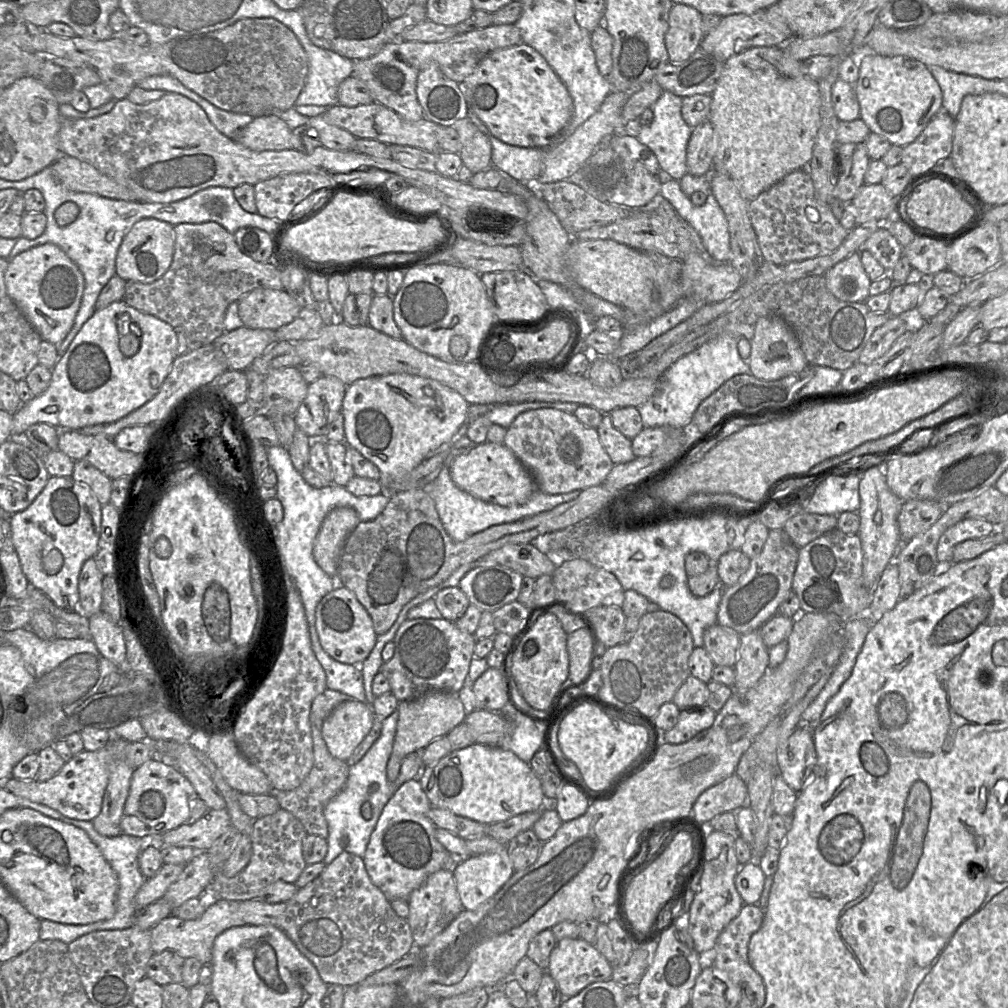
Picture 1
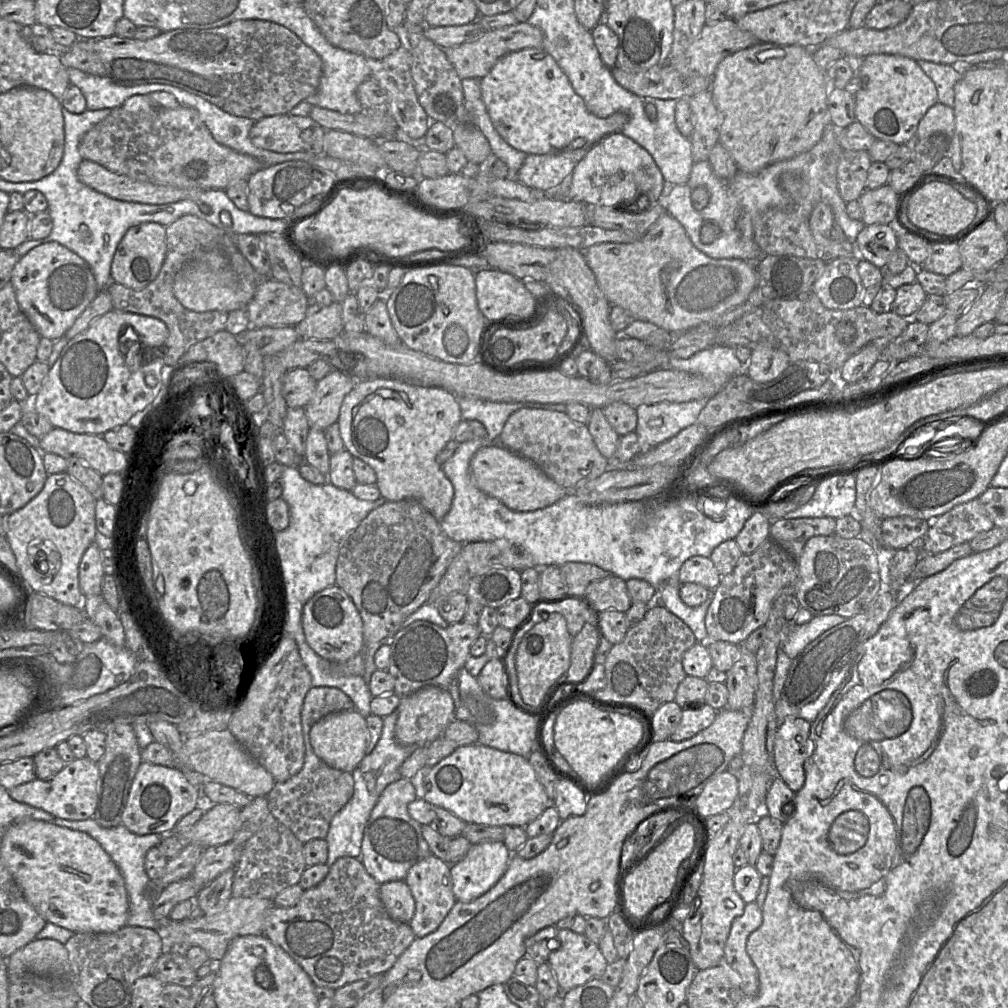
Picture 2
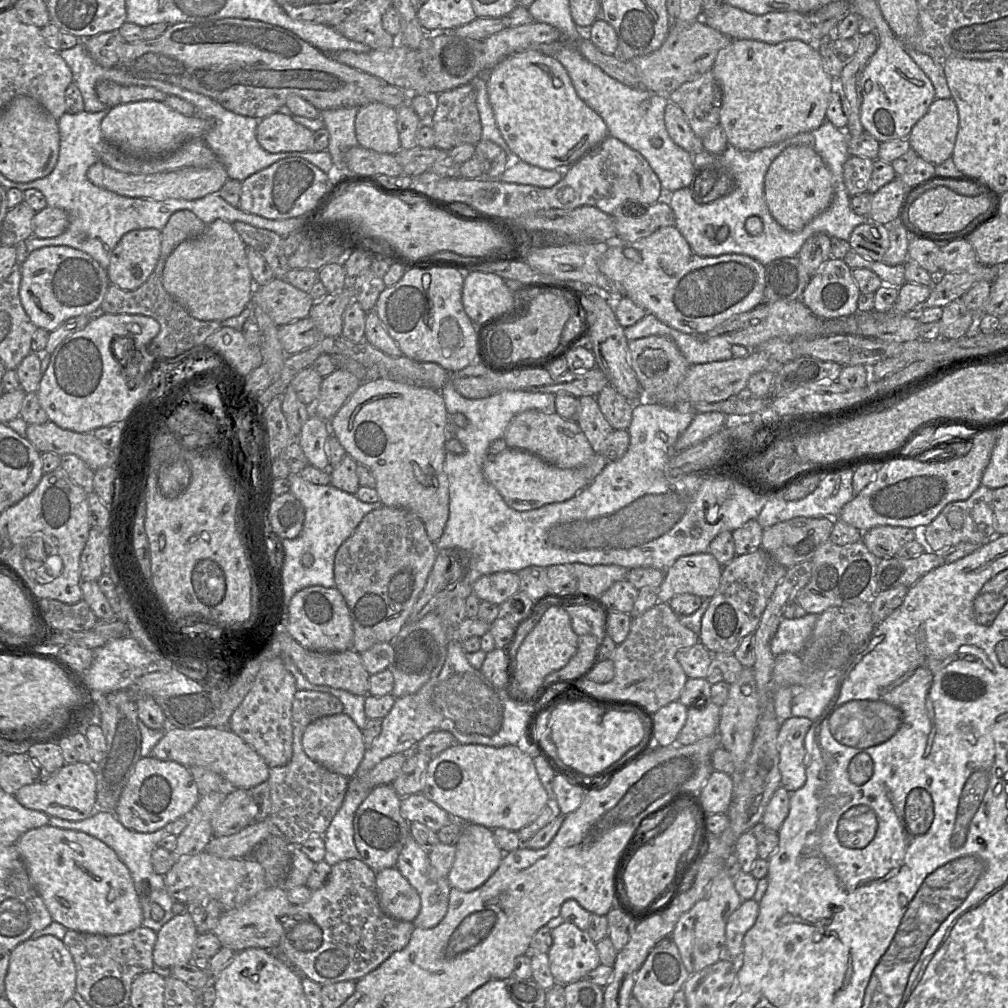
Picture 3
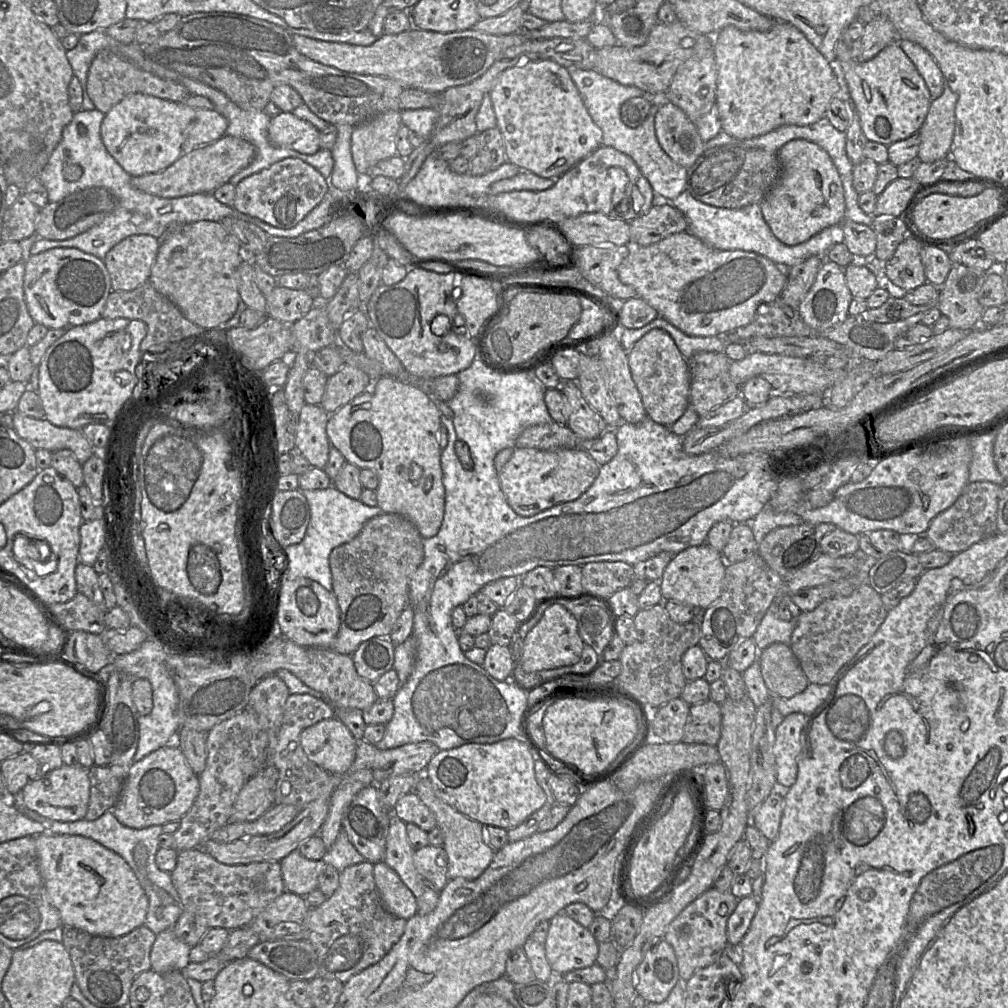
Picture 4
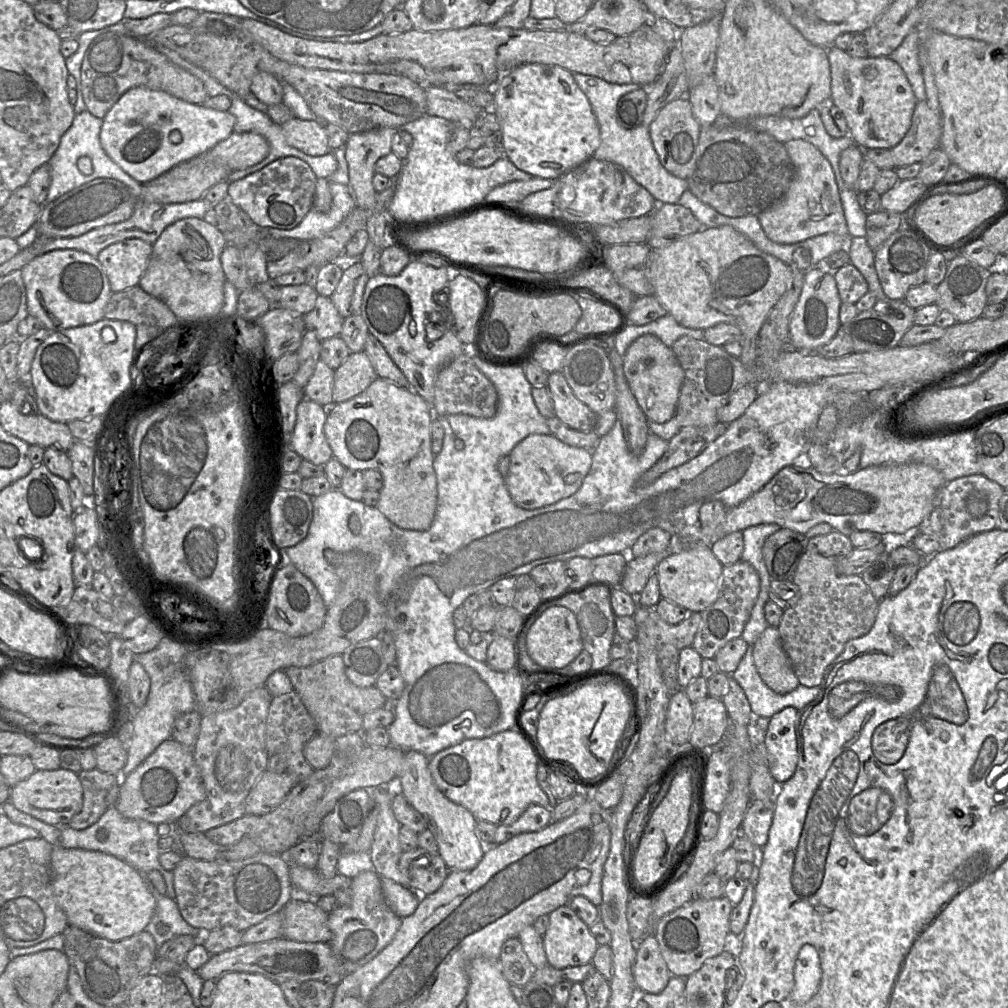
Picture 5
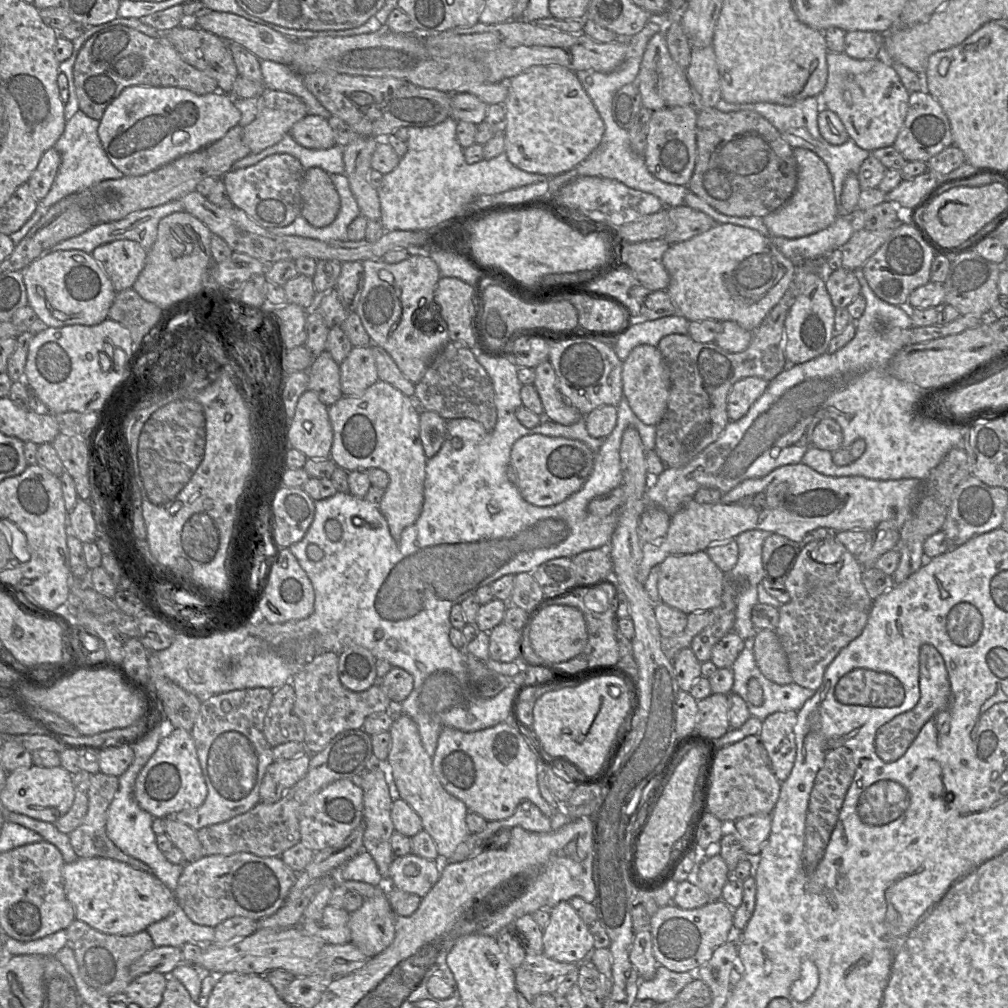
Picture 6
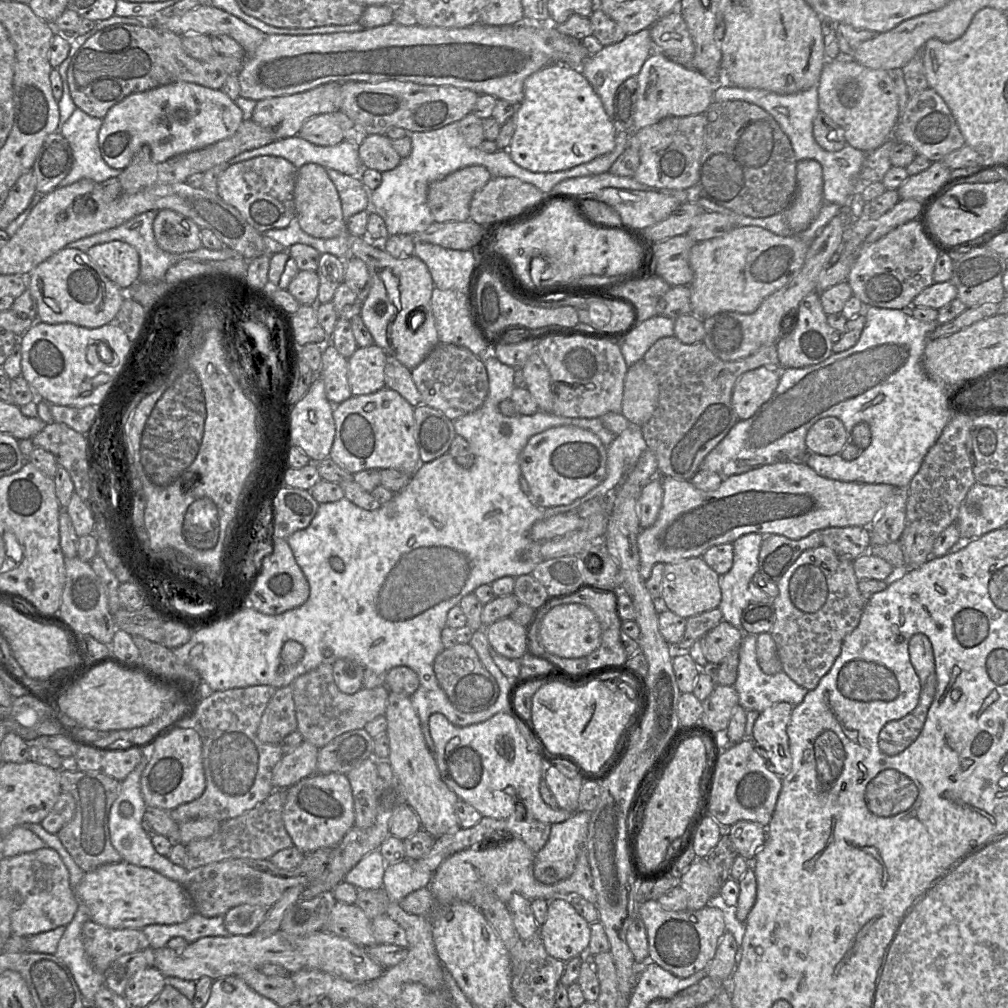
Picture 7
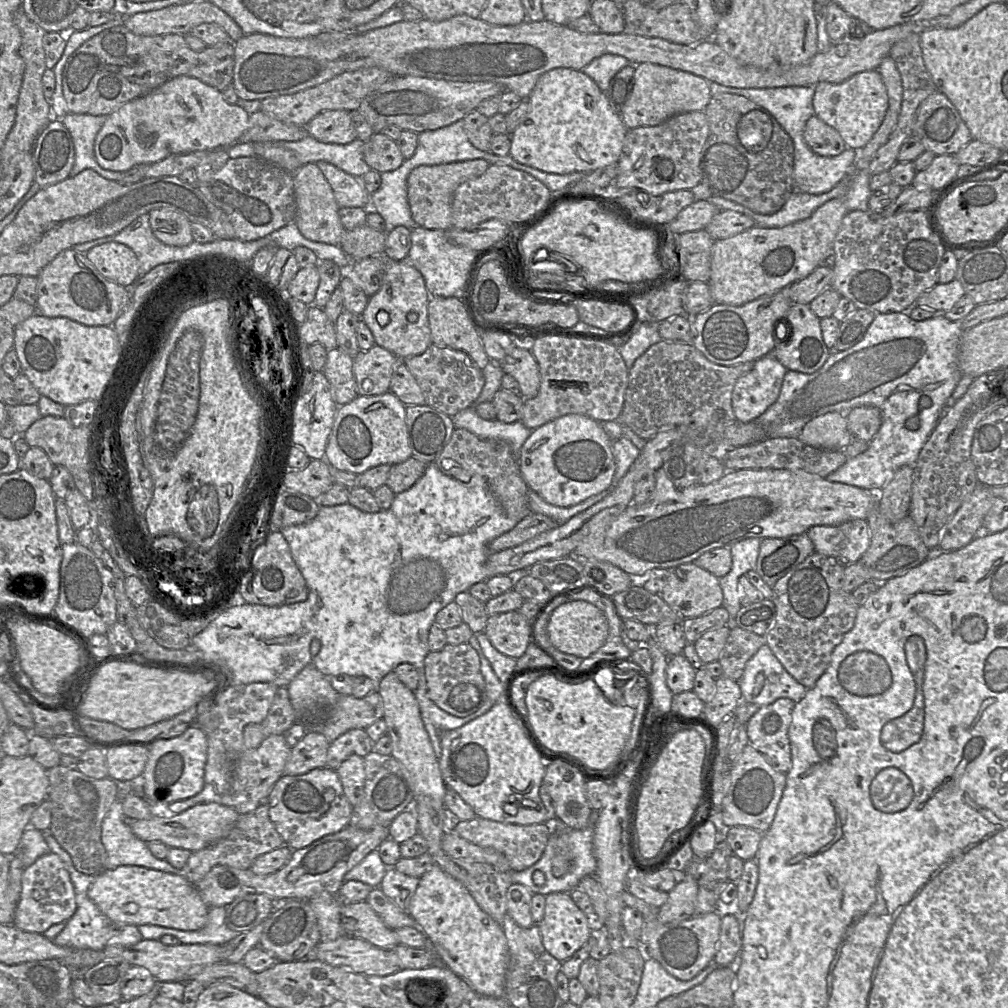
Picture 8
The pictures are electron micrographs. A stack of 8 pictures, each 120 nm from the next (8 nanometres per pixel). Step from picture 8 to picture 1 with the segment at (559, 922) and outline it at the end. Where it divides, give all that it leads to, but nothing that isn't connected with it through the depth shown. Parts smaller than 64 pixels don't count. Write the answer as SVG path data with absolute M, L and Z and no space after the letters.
M563 938L557 941L550 954L547 972L555 980L564 998L577 995L588 985L612 979L613 964L590 944L581 938Z

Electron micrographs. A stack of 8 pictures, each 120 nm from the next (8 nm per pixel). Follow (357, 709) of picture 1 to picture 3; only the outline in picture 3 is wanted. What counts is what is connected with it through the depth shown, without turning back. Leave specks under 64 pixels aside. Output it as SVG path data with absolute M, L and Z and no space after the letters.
M344 713L321 717L310 723L304 732L302 745L310 759L349 779L355 775L367 749L363 731Z

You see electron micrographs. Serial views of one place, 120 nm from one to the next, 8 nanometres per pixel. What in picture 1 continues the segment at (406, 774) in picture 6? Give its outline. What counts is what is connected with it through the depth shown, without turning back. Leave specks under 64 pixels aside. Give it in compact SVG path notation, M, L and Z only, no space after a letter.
M510 846L503 851L472 855L453 866L452 873L464 909L476 910L511 878L515 871Z

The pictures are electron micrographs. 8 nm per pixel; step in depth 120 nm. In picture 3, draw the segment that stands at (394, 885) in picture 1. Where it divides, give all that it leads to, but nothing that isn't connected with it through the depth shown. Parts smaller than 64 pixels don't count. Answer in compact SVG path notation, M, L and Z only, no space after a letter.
M391 784L380 785L372 789L355 814L355 845L361 860L376 872L396 867L398 856L410 836L410 822L402 817L400 811L401 800Z

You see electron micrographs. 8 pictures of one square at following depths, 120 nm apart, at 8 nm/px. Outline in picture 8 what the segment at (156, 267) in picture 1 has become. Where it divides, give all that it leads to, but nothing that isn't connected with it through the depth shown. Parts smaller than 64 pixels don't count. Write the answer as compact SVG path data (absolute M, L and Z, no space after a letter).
M111 241L100 244L85 254L103 277L118 285L128 287L138 278L138 258L122 243Z

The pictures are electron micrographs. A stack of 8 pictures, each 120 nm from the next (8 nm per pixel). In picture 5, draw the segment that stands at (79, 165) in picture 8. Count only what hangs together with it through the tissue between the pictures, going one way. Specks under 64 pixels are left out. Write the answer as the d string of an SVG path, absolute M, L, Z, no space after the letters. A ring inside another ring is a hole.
M87 110L78 114L75 113L71 126L62 135L56 151L47 163L50 171L50 185L46 202L51 202L70 190L96 178L113 178L119 180L134 190L134 194L137 197L141 196L142 184L127 174L102 148L100 143L102 122L103 118L97 118ZM82 156L89 157L92 161L92 172L89 175L84 175L77 167L77 160Z

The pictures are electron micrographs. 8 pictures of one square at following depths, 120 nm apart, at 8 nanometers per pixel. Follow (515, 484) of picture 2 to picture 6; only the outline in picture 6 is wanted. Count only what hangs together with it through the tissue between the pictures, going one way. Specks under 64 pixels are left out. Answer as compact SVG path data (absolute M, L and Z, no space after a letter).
M542 434L521 437L511 450L511 464L518 475L517 488L528 503L538 507L559 504L579 491L592 472L594 461L595 453L582 441Z

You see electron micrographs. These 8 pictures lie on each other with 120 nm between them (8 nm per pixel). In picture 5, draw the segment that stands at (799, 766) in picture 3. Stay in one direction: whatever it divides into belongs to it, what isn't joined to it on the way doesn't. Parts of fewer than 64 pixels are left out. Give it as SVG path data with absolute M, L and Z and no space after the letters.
M785 707L770 719L764 734L767 766L776 781L784 783L792 777L798 762L796 743L798 710Z

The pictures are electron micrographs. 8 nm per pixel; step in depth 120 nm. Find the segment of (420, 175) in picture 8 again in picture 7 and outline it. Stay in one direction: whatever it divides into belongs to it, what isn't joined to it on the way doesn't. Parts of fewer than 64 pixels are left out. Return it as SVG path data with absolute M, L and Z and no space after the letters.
M482 165L461 168L428 187L427 204L434 222L462 222L469 218L471 199L492 178Z

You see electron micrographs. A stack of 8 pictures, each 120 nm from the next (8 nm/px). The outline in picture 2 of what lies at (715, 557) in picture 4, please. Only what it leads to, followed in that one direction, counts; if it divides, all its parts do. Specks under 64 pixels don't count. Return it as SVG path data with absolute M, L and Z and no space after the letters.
M693 556L687 559L679 571L681 585L696 583L708 590L714 590L720 584L721 578L712 560L703 556Z

